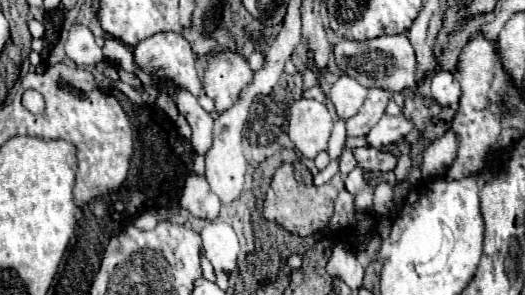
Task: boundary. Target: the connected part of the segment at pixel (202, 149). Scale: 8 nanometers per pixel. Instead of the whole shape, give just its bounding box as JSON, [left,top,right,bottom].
[176,90,212,156]

